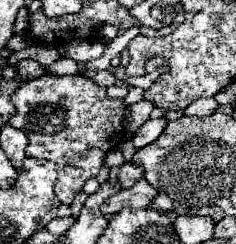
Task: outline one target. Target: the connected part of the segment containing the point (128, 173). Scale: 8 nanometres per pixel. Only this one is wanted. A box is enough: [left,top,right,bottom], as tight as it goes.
[119,162,143,188]

